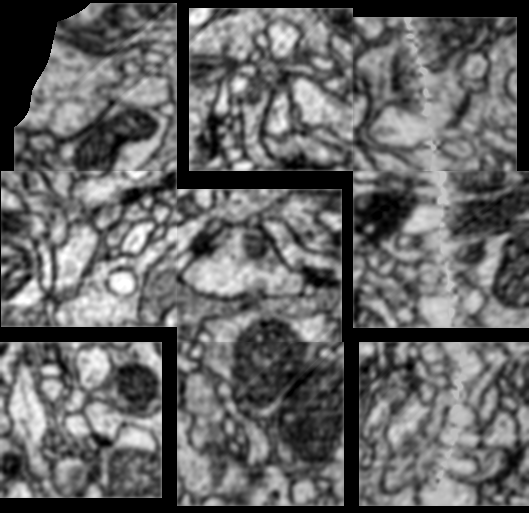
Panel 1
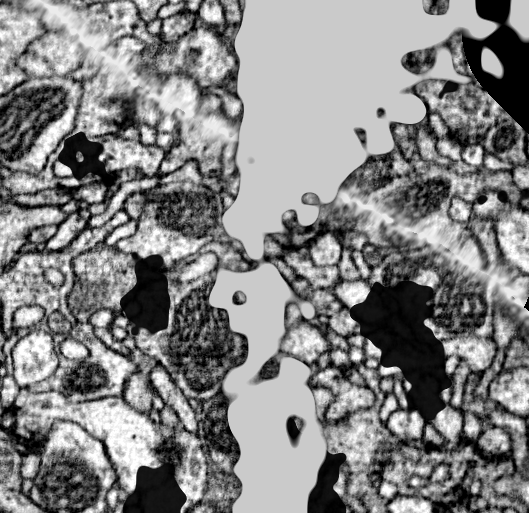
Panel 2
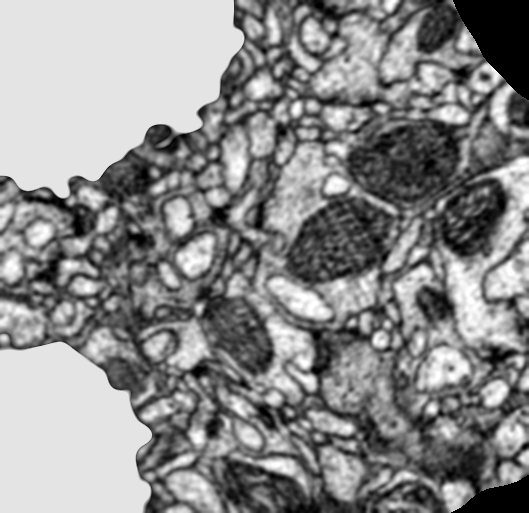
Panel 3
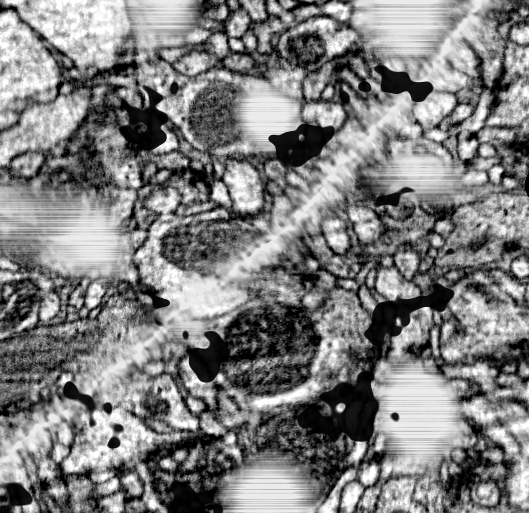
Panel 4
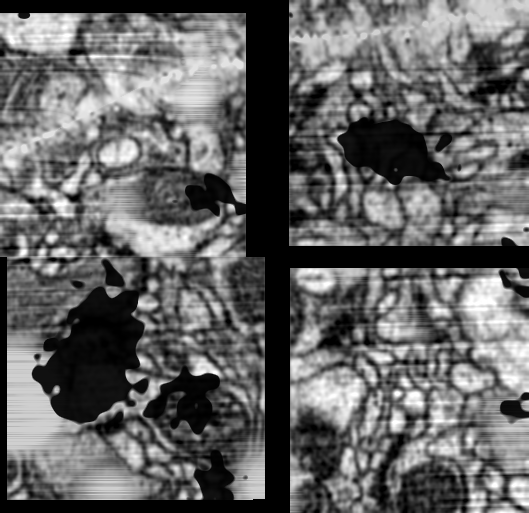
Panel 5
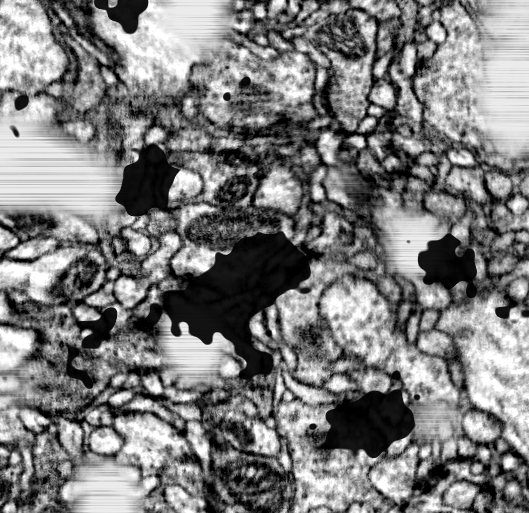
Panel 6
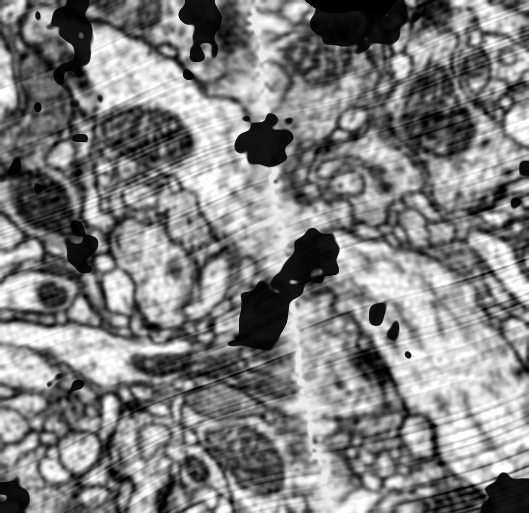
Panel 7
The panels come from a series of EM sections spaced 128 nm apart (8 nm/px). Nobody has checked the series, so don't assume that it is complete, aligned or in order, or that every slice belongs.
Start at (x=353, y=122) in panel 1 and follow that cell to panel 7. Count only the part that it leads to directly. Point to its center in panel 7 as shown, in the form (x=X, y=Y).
(x=353, y=119)

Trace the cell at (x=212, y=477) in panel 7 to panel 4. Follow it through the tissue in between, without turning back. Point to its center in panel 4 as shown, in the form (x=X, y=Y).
(x=161, y=398)

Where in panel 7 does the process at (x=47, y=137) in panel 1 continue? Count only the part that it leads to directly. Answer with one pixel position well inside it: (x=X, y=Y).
(x=62, y=157)

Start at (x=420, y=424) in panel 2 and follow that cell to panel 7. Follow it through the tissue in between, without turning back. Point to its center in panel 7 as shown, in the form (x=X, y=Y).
(x=417, y=434)

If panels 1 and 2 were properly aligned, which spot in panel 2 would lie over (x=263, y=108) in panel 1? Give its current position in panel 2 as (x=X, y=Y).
(x=166, y=68)

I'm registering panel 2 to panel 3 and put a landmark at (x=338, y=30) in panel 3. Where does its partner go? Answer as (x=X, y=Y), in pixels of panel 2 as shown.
(x=400, y=443)

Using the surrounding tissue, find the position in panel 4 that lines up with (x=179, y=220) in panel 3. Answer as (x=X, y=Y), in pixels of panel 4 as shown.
(x=381, y=232)

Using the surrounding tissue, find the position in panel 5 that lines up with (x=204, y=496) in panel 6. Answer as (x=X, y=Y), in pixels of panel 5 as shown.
(x=146, y=436)

